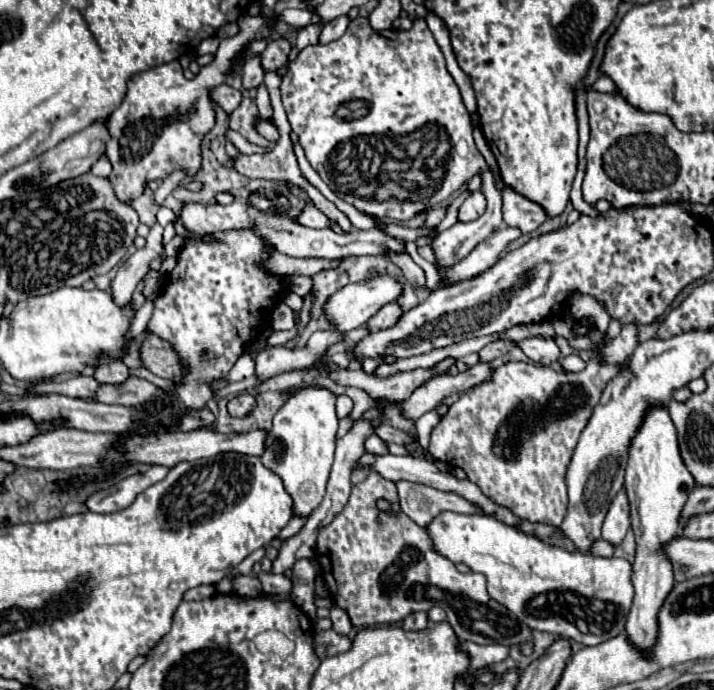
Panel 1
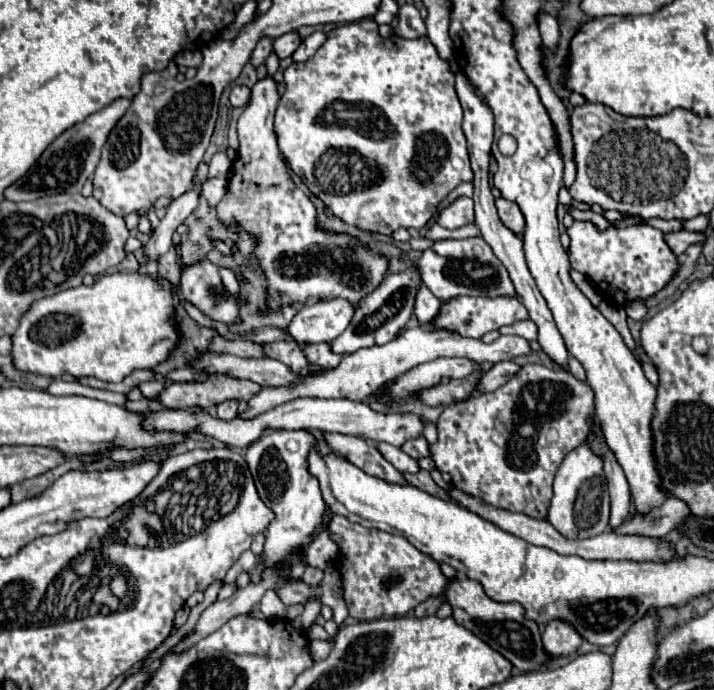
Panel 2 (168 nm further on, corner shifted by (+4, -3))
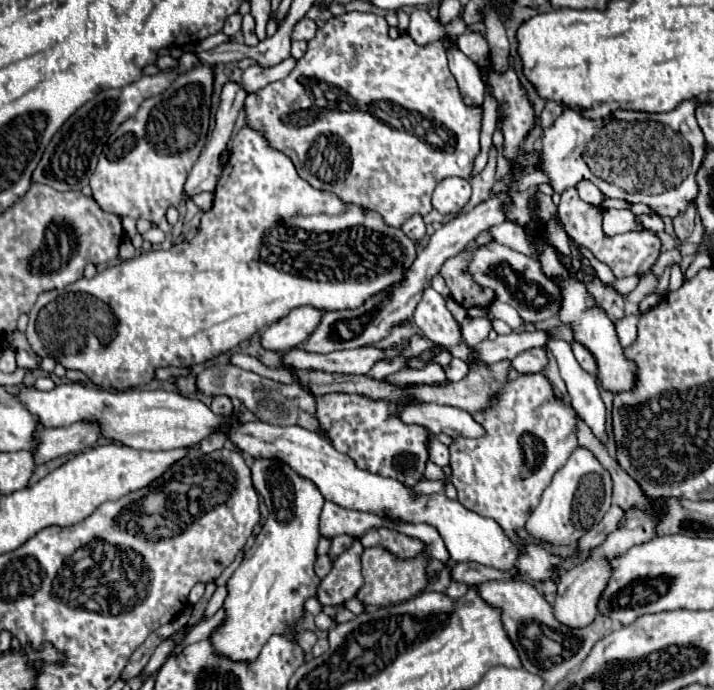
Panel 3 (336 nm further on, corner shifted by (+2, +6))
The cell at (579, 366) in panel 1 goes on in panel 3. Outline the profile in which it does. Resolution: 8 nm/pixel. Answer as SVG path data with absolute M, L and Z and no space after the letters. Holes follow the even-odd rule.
M575 343L575 345L573 345L573 355L575 355L575 359L579 361L579 365L581 365L581 367L583 367L587 373L591 373L591 375L597 375L595 357L593 357L593 353L591 353L587 347L583 347L583 345Z

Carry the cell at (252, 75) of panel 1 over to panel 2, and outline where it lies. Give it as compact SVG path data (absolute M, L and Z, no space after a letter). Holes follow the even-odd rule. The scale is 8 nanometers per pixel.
M261 38L261 42L255 46L253 54L251 54L251 64L253 68L259 68L261 64L265 64L265 60L269 58L271 54L271 44L273 44L273 38Z

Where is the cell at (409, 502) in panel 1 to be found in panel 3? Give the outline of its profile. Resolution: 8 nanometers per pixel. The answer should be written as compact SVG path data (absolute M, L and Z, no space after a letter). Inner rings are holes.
M213 365L197 377L197 387L205 395L227 395L237 397L259 421L271 425L299 425L309 431L319 431L315 419L315 401L313 395L305 393L299 385L283 385L273 379L265 379L253 371L239 369L235 365Z

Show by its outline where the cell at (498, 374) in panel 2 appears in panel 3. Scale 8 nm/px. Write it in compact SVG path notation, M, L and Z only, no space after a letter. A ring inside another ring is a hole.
M529 349L513 359L513 367L519 373L539 373L549 365L545 349Z

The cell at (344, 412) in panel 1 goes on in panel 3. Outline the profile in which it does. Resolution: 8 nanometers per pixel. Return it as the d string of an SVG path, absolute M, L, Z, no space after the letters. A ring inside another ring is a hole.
M407 405L401 413L401 421L425 425L435 435L447 433L451 437L483 437L483 425L479 425L471 413L449 405Z

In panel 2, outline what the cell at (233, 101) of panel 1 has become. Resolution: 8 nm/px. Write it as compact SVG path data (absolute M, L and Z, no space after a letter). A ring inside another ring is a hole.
M233 86L231 94L229 94L229 102L231 106L245 106L251 98L251 90L247 86Z

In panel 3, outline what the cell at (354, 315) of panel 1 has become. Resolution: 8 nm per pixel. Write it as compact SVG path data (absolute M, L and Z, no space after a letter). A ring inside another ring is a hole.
M297 307L287 317L273 323L261 333L261 347L267 351L289 351L301 345L321 321L321 311L313 307Z

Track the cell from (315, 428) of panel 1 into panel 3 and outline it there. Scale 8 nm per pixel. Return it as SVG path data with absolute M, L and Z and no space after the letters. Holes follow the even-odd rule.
M255 459L251 465L253 473L253 487L265 499L269 509L269 517L263 523L253 547L245 553L241 565L233 571L227 579L227 597L223 603L225 619L219 627L215 627L209 635L209 641L219 657L227 657L231 661L245 661L251 663L259 657L261 647L271 635L287 635L293 631L305 615L305 601L309 597L317 597L319 577L315 575L315 545L319 543L319 515L323 507L323 495L311 481L299 477L287 465L277 459Z

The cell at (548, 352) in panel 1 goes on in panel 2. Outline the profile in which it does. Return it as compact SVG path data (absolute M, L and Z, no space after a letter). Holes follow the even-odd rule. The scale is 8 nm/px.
M405 328L393 342L387 342L385 346L369 346L365 350L357 350L353 354L345 354L339 362L337 368L327 370L319 376L305 376L299 378L297 382L291 382L289 386L263 386L261 394L253 394L249 400L249 408L243 418L255 418L267 410L273 410L273 406L297 400L297 398L349 398L355 402L367 402L377 390L377 386L383 386L389 382L389 378L397 378L403 372L411 370L413 366L419 366L423 362L431 362L433 358L441 356L459 356L459 358L469 358L473 362L483 364L485 360L491 364L503 362L503 360L513 360L517 356L527 356L533 354L529 342L521 336L499 336L493 344L485 344L481 340L473 338L463 338L459 334L447 332L447 330L429 330L429 328Z

